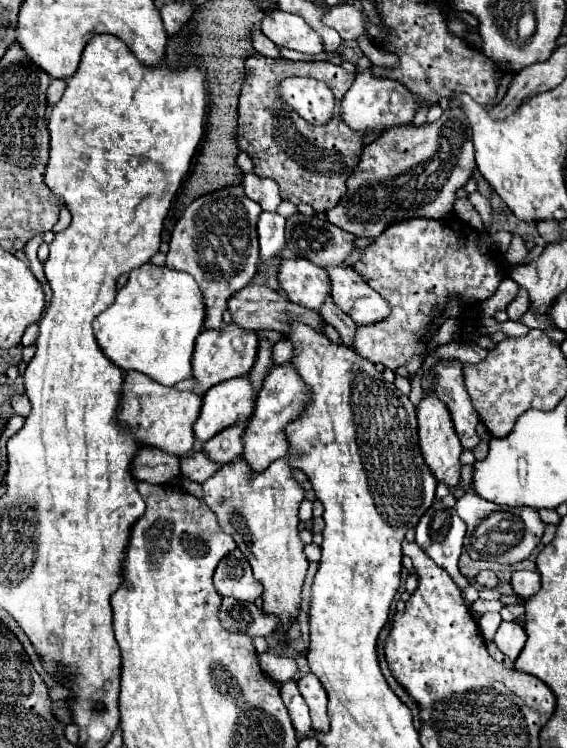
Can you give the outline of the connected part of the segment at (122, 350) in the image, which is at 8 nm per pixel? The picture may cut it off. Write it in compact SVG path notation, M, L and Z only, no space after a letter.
M144 264L130 272L126 286L118 288L116 300L94 322L94 336L102 352L124 370L138 370L152 380L174 386L192 376L192 352L204 328L204 298L198 282L168 266Z

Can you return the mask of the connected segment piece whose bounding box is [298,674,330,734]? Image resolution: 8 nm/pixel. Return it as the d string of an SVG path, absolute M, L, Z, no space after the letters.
M306 674L304 678L300 678L298 682L300 692L304 696L304 700L308 702L310 708L310 718L312 718L312 730L314 732L328 732L330 730L330 722L328 722L328 712L326 712L326 690L322 688L320 680L314 674Z

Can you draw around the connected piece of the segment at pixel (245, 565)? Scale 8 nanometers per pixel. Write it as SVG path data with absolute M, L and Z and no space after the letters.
M238 548L218 564L214 588L220 596L232 596L242 602L254 602L262 594L262 584L252 576L250 562Z

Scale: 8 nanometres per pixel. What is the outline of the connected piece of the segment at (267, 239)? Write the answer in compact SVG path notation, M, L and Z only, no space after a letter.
M262 212L258 220L258 236L260 236L260 260L270 262L280 256L286 248L284 236L286 220L276 212Z

